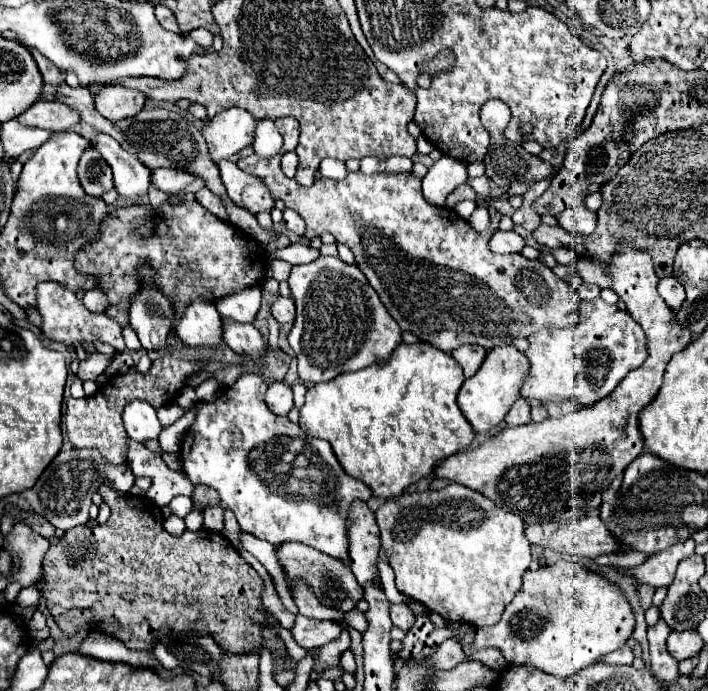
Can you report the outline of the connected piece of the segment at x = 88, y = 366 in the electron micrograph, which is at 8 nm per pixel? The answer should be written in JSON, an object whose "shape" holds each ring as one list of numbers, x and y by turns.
{"shape":[[96,354,96,356,88,356,84,362,80,362,80,368,78,368,78,378,80,380,96,380,106,368,108,368,110,360,102,354]]}

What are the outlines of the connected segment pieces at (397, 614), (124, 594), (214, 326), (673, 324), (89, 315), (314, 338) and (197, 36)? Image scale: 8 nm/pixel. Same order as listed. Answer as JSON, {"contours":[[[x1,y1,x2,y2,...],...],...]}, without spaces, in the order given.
{"contours":[[[390,604,390,620,396,628,400,630,410,630,414,624,414,616,410,612,410,608,406,608,406,604]],[[110,486,100,488,100,494,106,498,106,502,108,502,108,506,110,506,110,510,112,510,108,522,106,522,106,524,100,524,100,526,96,526,96,528,78,526,78,528,68,530,68,532,62,536,62,540,60,540,56,546,50,546,50,550,46,552,46,556,44,556,44,576,42,576,40,582,36,584,36,588,38,588,40,592,44,592,46,604,48,604,48,608,50,608,50,612,52,612,56,624,62,628,62,632,64,632,66,636,72,636,74,632,78,632,78,630,84,628,84,626,88,626,88,630,90,630,92,624,98,622,98,628,100,628,102,632,112,634,112,636,116,636,118,640,122,640,126,646,138,648,138,650,148,648,150,642,154,642,158,636,164,636,164,634,168,634,168,636,196,636,196,634,200,634,200,636,212,636,214,642,216,642,222,650,234,652,234,654,254,652,254,650,258,652,260,648,266,646,266,648,270,648,272,654,276,656,276,654,284,648,284,642,280,640,280,636,278,636,270,626,266,626,266,622,264,622,264,616,262,616,262,610,264,610,264,608,262,608,262,602,260,602,260,594,262,594,262,580,260,580,260,576,256,574,256,570,254,570,250,564,244,562,244,558,238,554,238,550,236,550,220,532,212,532,212,530,190,532,190,530,186,530,182,536,170,536,170,534,164,530,164,526,162,526,162,512,160,512,160,508,156,508,154,502,146,500,146,496,140,496,140,498,136,498,136,496,126,496,126,498,120,500,120,498,114,494,114,490,112,490]],[[202,298,192,300,176,326,176,336,190,346,216,346,222,338,222,318,214,302]],[[630,244,620,246,622,254,616,254,610,264,600,264,594,260,576,260,576,272,580,274,582,282,598,284,600,288,612,288,620,300,624,300,626,310,630,316,642,326,642,330,648,336,648,358,642,366,638,366,634,372,628,372,628,376,618,384,618,388,588,408,578,408,570,416,562,418,546,418,540,424,524,424,516,428,506,428,500,434,492,436,484,444,480,444,474,450,458,452,446,458,434,472,438,478,448,478,452,482,464,484,468,488,474,488,494,500,500,508,506,508,508,512,514,512,522,516,526,524,536,522,550,522,550,520,578,520,590,510,596,510,602,504,602,492,608,488,608,484,624,472,624,468,642,454,642,436,638,432,638,412,656,396,662,384,662,374,668,364,668,360,684,350,692,342,692,334,686,326,682,326,675,320,674,312,668,308,666,302,658,296,658,276,654,274,652,260,646,252,636,250]],[[46,280,40,282,36,286,36,308,42,316,42,324,40,324,40,332,44,338,48,338,50,342,60,342,64,346,84,346,84,344,96,344,96,342,104,342,114,346,118,352,122,352,124,346,124,338,122,338,122,328,118,326,116,320,112,320,108,314,100,312,90,312,82,300,76,298,76,294,66,288,64,284]],[[316,258,310,264,294,266,288,278,292,298,296,300,296,320,294,328,290,330,290,346,298,358,298,374,306,384,328,382,342,372,360,370,370,364,390,360,392,352,402,344,402,330,392,320,384,304,380,302,374,288,368,284,366,276,360,272,358,266,344,264,340,258]],[[196,28,190,32,190,38,196,40,200,46,212,46,212,34,206,28]]]}

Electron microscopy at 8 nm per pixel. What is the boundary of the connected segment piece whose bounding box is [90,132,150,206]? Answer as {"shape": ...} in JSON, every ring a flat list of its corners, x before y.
{"shape":[[96,132,90,140,92,148,96,148,108,166,114,172,114,186,122,198,136,200,136,204,146,206,146,194,150,186,150,170,138,162,136,156,130,156,112,136]]}

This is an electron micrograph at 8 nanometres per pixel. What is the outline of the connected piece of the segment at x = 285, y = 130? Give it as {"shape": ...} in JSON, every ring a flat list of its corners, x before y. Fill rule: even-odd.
{"shape":[[284,116,284,118,278,118,278,120,276,120,276,126,278,126,278,130,280,130,282,136,284,136,282,154,296,150,300,135,300,125,298,120,292,118,292,116]]}

